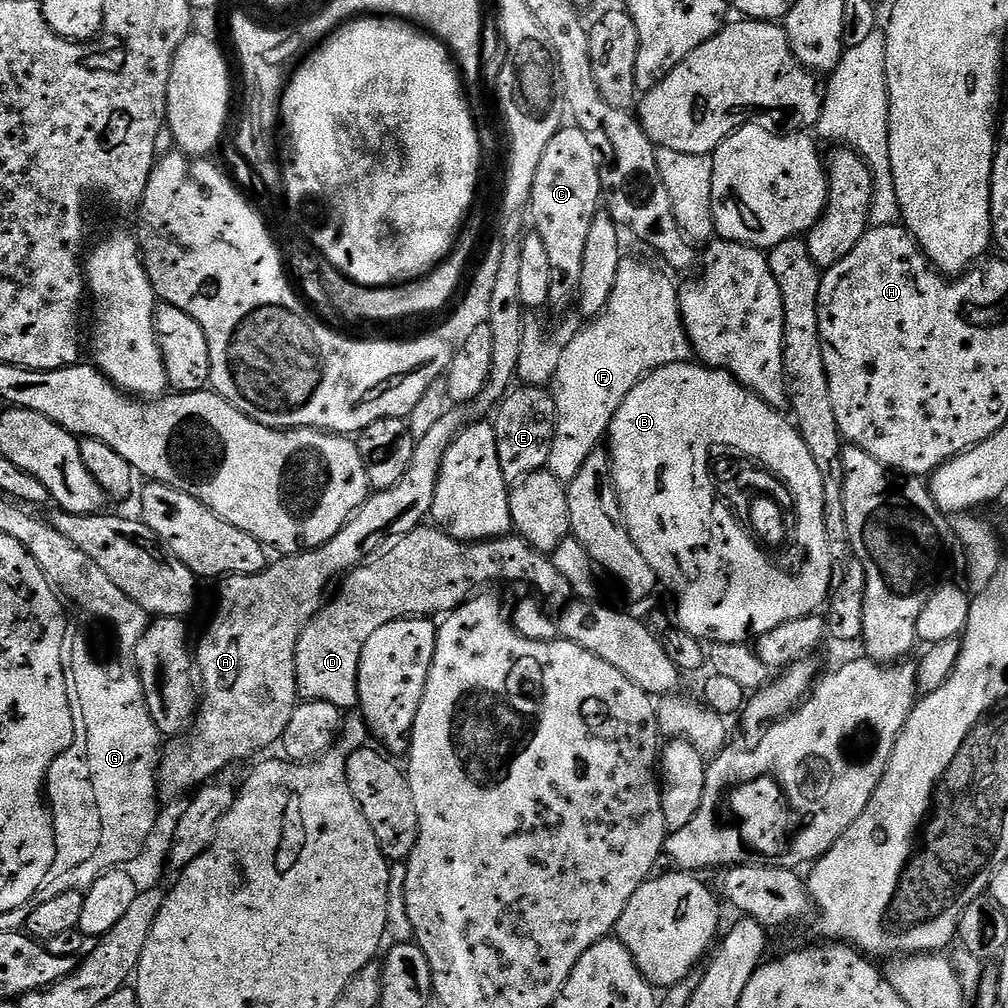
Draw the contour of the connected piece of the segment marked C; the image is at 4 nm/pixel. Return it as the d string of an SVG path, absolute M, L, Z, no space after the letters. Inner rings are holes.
M575 126L561 127L560 132L550 138L550 146L546 146L542 162L538 162L538 174L534 174L532 187L530 220L536 223L533 224L534 230L546 246L557 285L568 283L576 286L582 278L582 253L586 251L590 222L594 222L602 204L601 163L594 141Z

